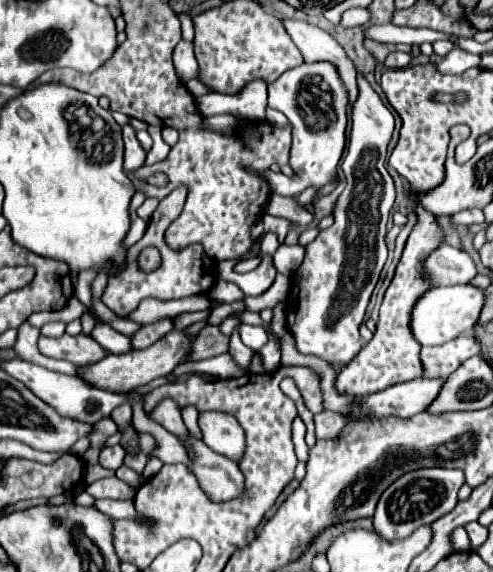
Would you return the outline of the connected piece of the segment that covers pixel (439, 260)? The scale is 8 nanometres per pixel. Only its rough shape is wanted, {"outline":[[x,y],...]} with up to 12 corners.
{"outline":[[443,244],[427,258],[433,286],[467,284],[477,266],[465,250]]}

